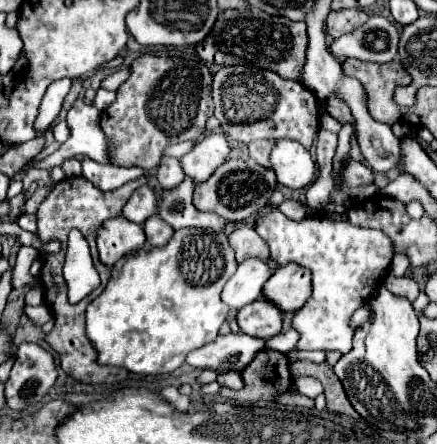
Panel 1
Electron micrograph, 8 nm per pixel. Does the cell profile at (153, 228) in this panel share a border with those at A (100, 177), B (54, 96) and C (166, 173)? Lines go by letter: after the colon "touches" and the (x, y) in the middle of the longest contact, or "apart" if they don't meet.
A: apart
B: apart
C: apart

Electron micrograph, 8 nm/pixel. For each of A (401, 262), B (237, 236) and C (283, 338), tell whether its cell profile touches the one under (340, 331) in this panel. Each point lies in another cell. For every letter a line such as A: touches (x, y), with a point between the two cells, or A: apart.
A: touches (390, 262)
B: touches (264, 241)
C: touches (298, 334)

